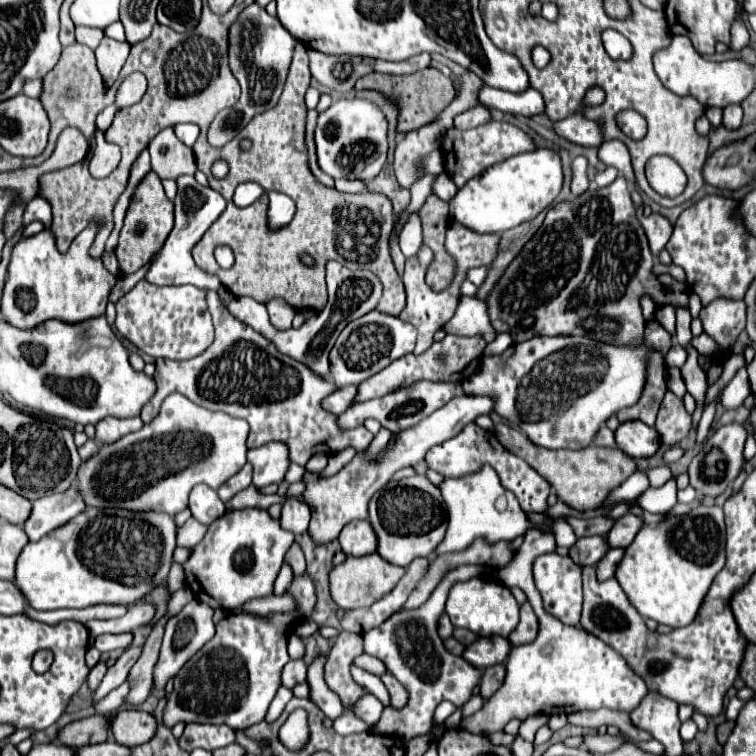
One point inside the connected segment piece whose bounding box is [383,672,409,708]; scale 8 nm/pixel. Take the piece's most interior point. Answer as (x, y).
(399, 695)

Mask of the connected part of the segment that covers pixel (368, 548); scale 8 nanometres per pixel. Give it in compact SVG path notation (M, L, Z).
M353 520L339 534L341 548L347 556L365 556L377 552L377 534L369 520Z

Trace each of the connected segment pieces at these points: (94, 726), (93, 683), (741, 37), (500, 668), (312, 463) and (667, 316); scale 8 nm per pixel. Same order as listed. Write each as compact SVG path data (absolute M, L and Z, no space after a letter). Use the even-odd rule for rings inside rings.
M89 716L65 726L59 732L59 742L71 748L81 748L85 744L99 744L109 738L109 716Z
M99 662L95 668L91 668L91 672L87 676L87 686L89 686L91 692L95 692L95 688L99 686L101 678L105 676L105 670L107 670L107 664L105 662Z
M737 4L737 17L731 27L731 50L741 50L743 46L749 44L749 32L745 22L741 20L743 14L743 6Z
M505 664L489 666L481 678L481 694L489 698L503 684L503 678L505 678Z
M323 452L315 454L315 456L307 462L307 470L309 470L309 472L313 472L313 474L321 472L321 470L327 466L328 458L329 455Z
M665 305L659 307L655 313L655 320L657 320L670 334L675 336L676 330L676 314L672 305Z

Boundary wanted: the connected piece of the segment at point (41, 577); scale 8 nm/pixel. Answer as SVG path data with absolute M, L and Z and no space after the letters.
M85 508L77 518L73 518L69 524L63 524L61 528L49 532L49 536L43 536L39 542L29 542L19 560L17 560L17 586L25 594L27 602L35 610L57 610L57 608L85 608L85 606L95 606L95 604L135 604L141 598L145 598L155 586L163 584L169 576L171 564L173 564L173 550L175 550L175 540L177 540L177 524L173 518L165 516L163 512L127 512L125 508Z

